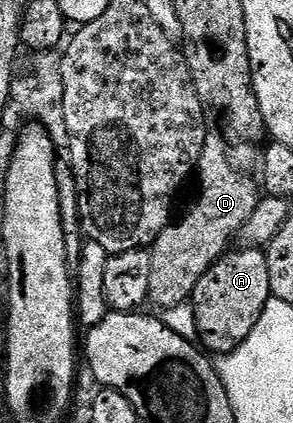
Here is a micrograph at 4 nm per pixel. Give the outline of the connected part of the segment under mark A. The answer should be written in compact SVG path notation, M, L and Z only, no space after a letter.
M248 246L243 251L235 250L228 250L207 270L189 300L195 314L193 330L199 334L198 346L215 357L227 355L242 345L245 337L253 333L253 325L261 321L261 313L265 313L265 305L273 297L266 250Z

